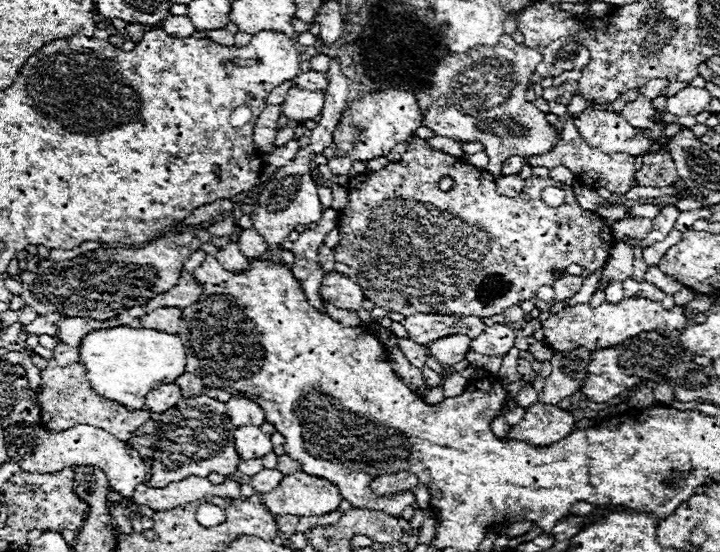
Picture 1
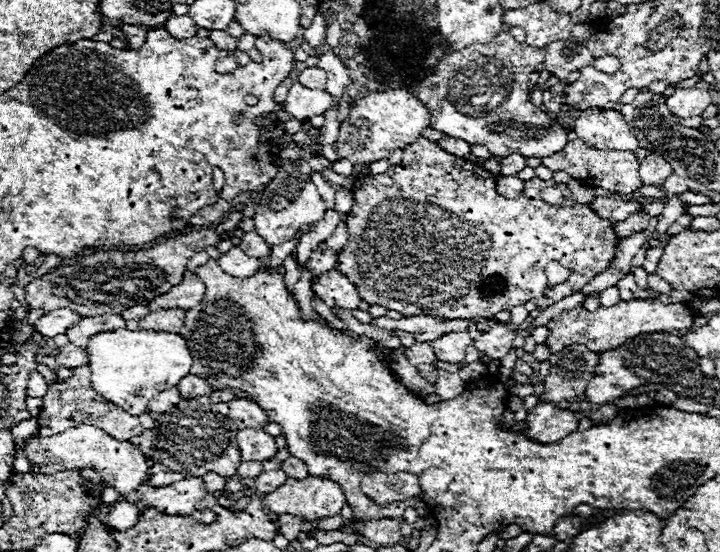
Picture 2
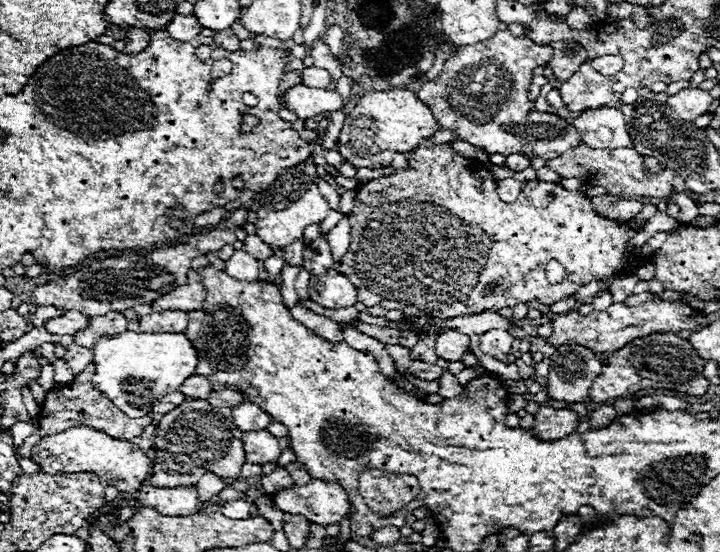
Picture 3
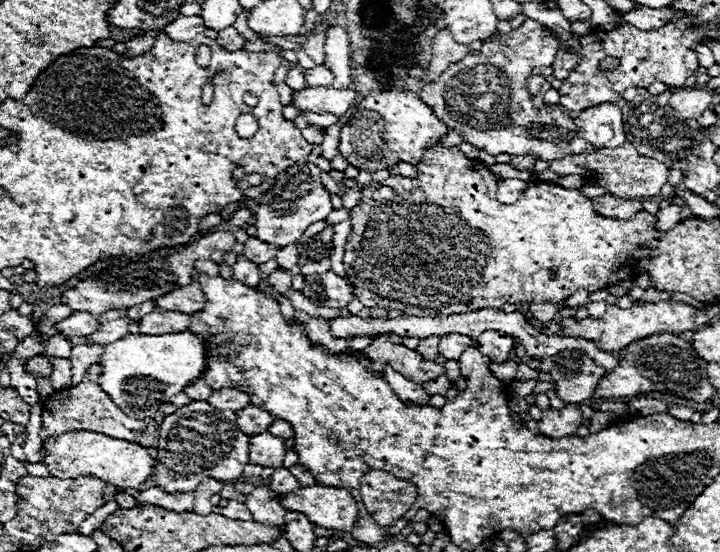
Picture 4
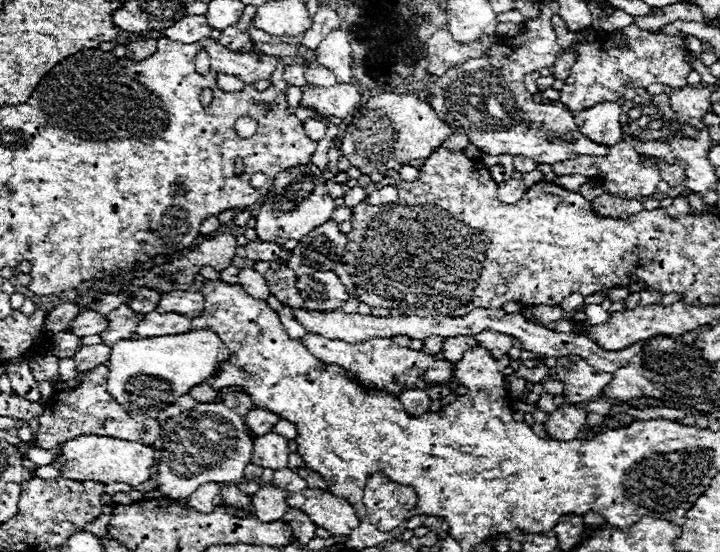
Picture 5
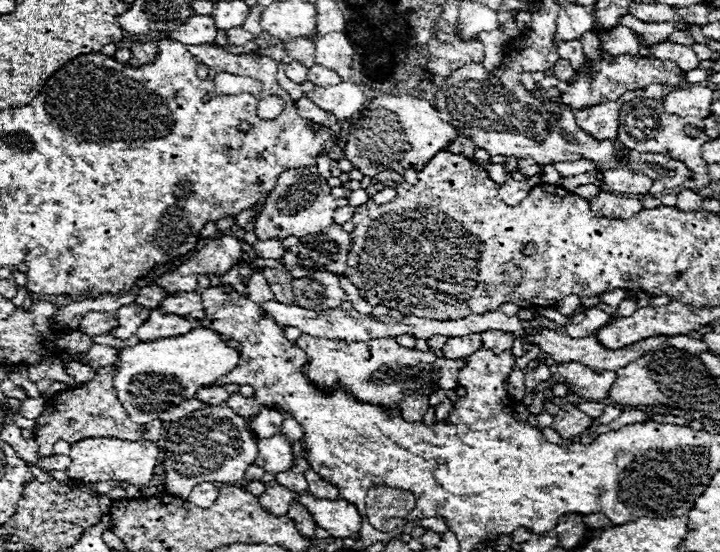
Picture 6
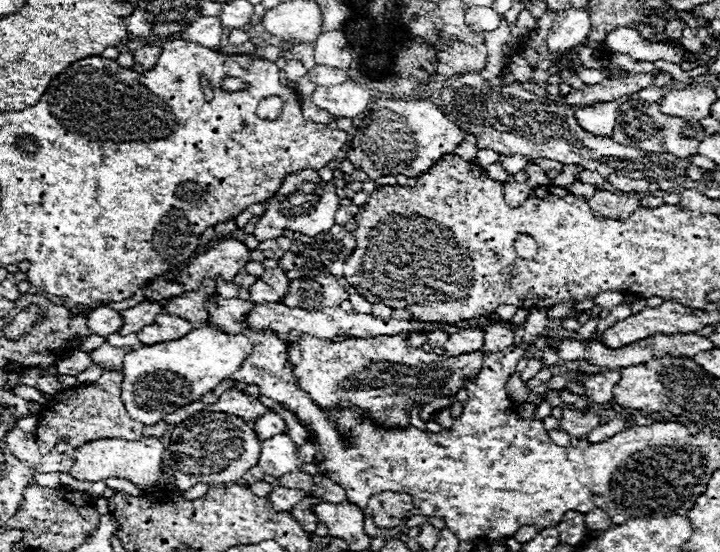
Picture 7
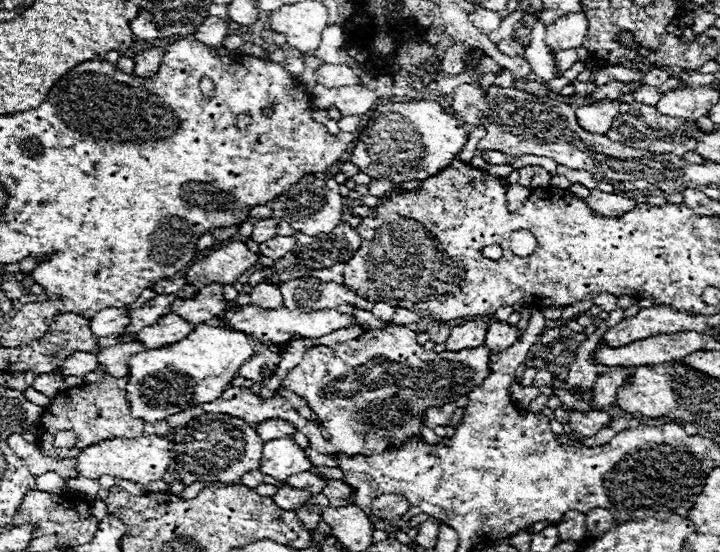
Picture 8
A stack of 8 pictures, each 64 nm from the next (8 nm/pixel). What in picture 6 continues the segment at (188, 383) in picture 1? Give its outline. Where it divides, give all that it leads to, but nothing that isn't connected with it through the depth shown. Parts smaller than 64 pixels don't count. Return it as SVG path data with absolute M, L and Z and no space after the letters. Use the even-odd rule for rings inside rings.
M214 386L214 388L202 388L202 392L198 392L198 400L210 406L222 404L228 398L228 390L226 386Z

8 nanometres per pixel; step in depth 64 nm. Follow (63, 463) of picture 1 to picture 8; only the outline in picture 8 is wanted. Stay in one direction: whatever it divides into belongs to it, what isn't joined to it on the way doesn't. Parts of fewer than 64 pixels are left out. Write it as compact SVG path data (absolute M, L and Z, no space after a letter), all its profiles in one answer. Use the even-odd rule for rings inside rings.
M140 436L140 438L112 438L112 440L102 440L98 444L88 446L86 450L80 450L76 456L76 468L78 474L84 478L100 478L100 476L114 476L122 480L130 480L134 484L148 484L154 480L160 480L170 466L170 448L172 444L164 436Z

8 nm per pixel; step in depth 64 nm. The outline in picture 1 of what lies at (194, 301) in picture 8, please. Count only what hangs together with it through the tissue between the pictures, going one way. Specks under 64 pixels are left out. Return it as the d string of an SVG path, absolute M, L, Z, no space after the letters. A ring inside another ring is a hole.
M182 272L182 280L178 280L178 284L170 288L170 292L154 296L152 300L148 300L144 308L146 312L152 312L154 308L164 308L164 306L186 308L188 304L194 304L196 300L200 300L200 296L202 296L202 288L196 282L196 278L190 272Z

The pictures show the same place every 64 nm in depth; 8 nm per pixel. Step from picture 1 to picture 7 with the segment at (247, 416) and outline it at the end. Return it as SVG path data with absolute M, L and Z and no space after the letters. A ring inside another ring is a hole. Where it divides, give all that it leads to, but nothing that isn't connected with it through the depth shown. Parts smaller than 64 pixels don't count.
M268 412L266 416L262 416L260 420L254 422L254 430L256 430L260 440L266 440L266 438L284 434L286 432L286 422L284 422L284 418L280 414Z

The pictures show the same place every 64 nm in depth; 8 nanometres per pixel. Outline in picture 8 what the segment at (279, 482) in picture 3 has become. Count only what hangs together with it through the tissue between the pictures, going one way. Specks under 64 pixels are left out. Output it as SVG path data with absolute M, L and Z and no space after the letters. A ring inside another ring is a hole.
M300 472L298 476L290 476L290 480L286 480L286 486L302 488L302 490L308 490L312 494L320 494L324 490L326 482L328 482L326 476L318 476L312 472Z

